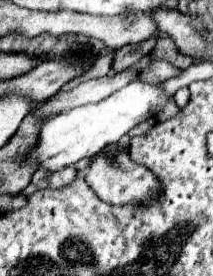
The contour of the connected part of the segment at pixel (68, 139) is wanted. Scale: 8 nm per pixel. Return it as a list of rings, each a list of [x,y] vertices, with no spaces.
[[[137,79],[135,83],[129,83],[127,87],[119,89],[117,93],[109,95],[107,99],[103,99],[99,103],[75,107],[75,109],[69,109],[55,117],[45,119],[45,123],[41,125],[39,141],[37,141],[31,157],[35,157],[37,163],[45,165],[49,171],[57,171],[65,165],[73,165],[79,159],[93,157],[103,147],[117,143],[135,125],[147,121],[149,117],[155,117],[169,101],[171,101],[171,95],[167,95],[161,89],[161,81],[149,83],[145,79]]]

